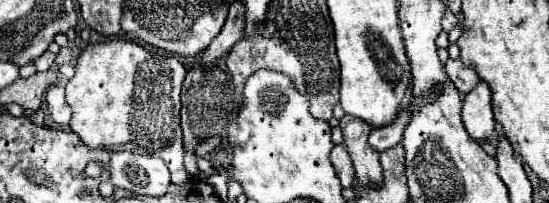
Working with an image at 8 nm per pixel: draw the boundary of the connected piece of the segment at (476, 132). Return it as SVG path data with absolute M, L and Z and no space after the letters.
M483 81L477 83L473 91L469 91L463 99L463 123L469 135L475 141L483 141L491 137L495 129L495 119L491 111L491 89L489 85L483 85Z

